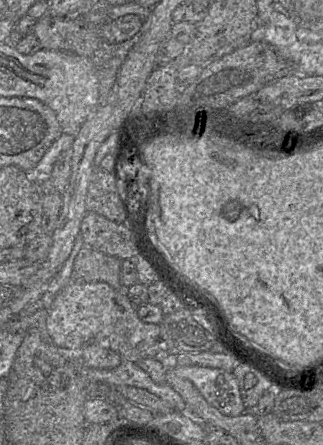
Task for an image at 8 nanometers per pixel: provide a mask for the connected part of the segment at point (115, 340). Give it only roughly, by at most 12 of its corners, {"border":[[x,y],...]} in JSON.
{"border":[[84,246],[41,296],[49,339],[69,354],[102,344],[134,363],[163,357],[160,324],[125,290],[72,280]]}

